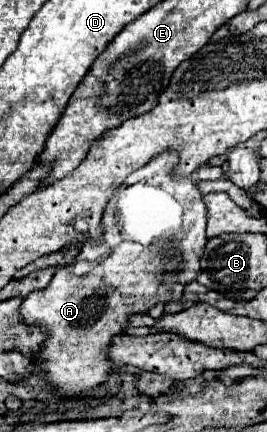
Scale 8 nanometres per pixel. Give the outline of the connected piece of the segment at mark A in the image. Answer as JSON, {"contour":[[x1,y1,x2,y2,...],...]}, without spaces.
{"contour":[[164,152,162,156,158,156,156,160,148,162,146,166,142,166,140,170,132,172,124,182,122,188,116,190,116,194,110,198,110,202,106,204,106,212,104,212,104,218,102,218,102,224,104,224,104,234,106,234,106,240,100,242,100,244,94,244,94,242,88,242,80,254,76,256,74,264,66,266,66,268,58,268,52,282,44,288,44,290,38,290,38,292,32,292,20,306,20,318,24,318,28,324,36,324,40,328,46,328,50,332,50,338,46,340,44,348,42,348,42,354,44,354,44,362,46,364,46,378,54,382,54,392,58,394,64,394,64,396,76,396,76,394,86,394,94,388,98,388,100,384,104,384,108,380,108,376,112,374,112,362,108,360,108,348,112,344,112,338,124,334,124,330,130,326,128,324,128,318,132,314,146,314,152,306,156,304,170,304,170,302,178,302,182,298,182,292,184,292,184,286,190,284,192,280,196,280,196,276,200,274,200,260,204,256,204,246,206,246,206,208,204,208,204,202,202,202,202,194,198,192,198,188,194,186,192,178,178,178,174,176,174,168,178,164,178,156,176,152]]}

